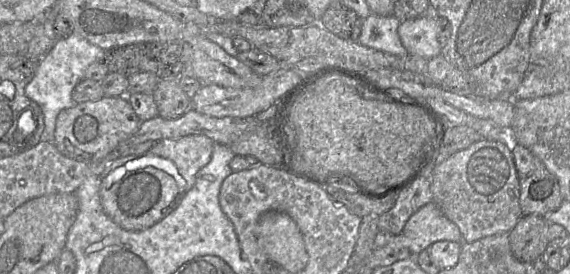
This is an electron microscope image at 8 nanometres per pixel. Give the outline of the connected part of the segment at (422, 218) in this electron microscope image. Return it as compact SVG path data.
M433 201L414 212L401 235L409 239L412 255L418 255L438 241L463 242L461 232Z

